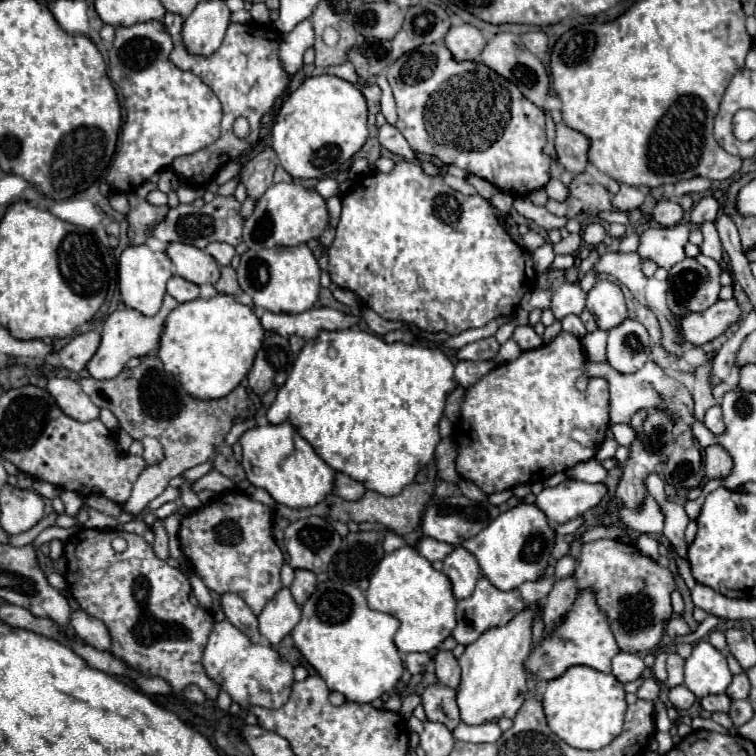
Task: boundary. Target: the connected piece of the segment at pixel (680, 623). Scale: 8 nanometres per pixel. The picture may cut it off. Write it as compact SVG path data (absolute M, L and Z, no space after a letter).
M674 616L668 620L666 624L666 634L672 636L672 638L678 638L678 636L688 636L690 634L690 626L684 622L684 618L680 616Z

